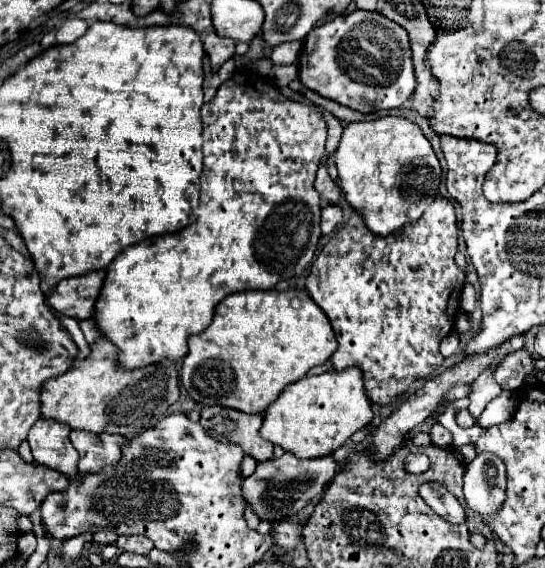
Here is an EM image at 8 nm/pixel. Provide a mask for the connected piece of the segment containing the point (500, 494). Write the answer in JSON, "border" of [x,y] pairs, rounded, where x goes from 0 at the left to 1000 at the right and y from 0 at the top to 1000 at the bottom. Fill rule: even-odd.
{"border":[[[883,796],[853,820],[853,880],[886,912],[905,908],[927,880],[927,817],[901,796]]]}

